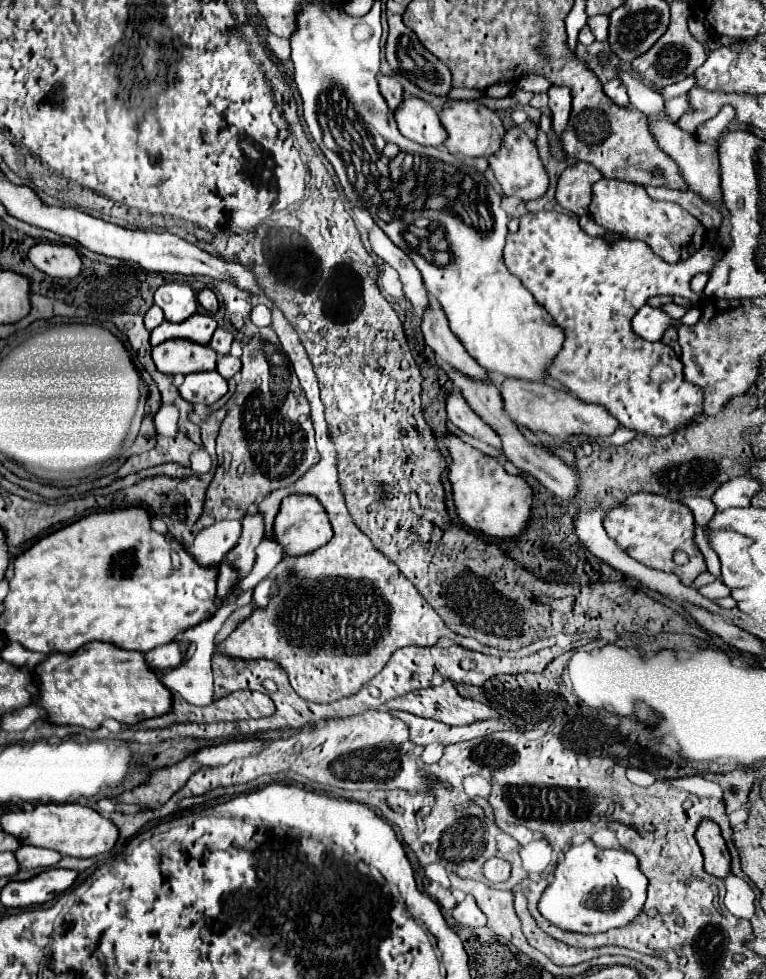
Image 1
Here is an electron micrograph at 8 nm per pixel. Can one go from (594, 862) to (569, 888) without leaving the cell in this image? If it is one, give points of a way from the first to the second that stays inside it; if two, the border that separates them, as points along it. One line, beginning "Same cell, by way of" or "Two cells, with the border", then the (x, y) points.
Same cell, by way of (583, 876)

